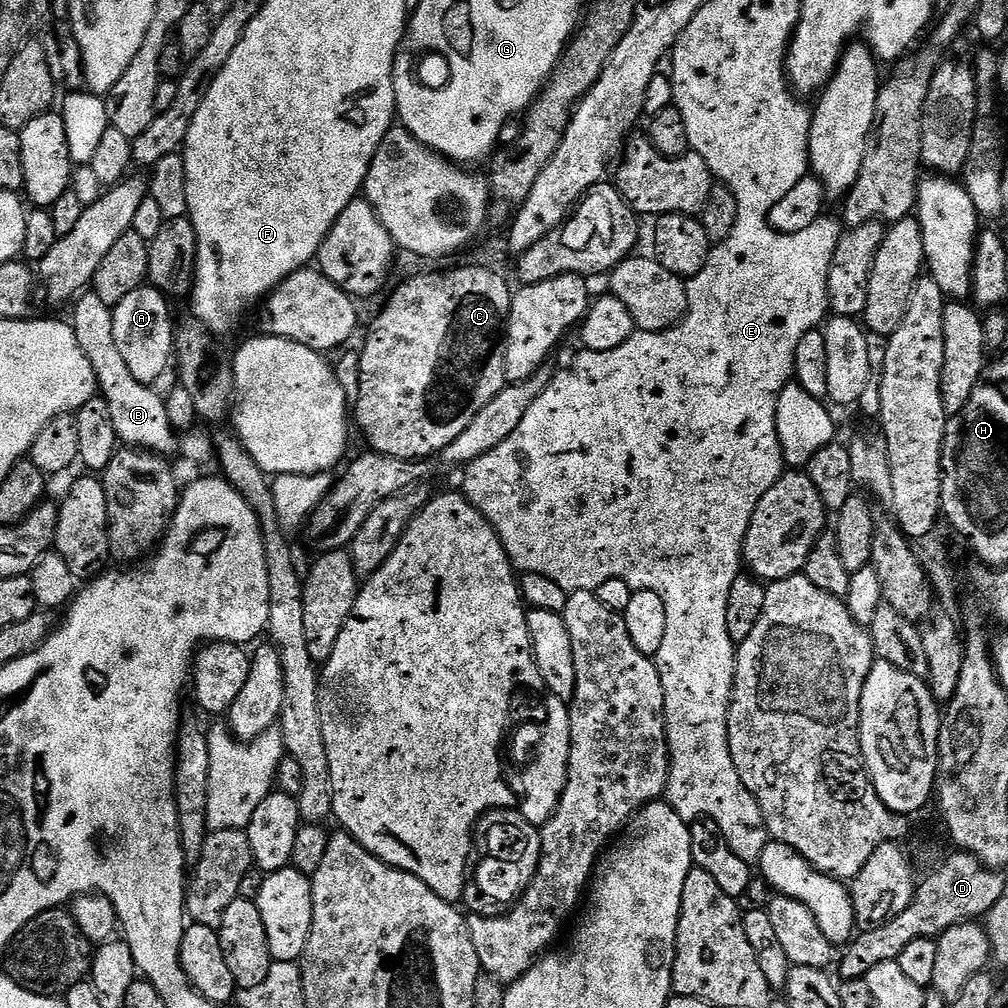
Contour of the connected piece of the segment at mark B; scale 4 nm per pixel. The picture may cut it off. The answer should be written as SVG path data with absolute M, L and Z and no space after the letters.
M93 292L83 293L76 303L72 318L75 337L87 360L91 362L101 397L110 406L117 439L127 447L170 456L175 448L177 451L178 434L168 418L166 401L152 390L153 387L134 378L128 370L128 365L115 344L113 311Z

